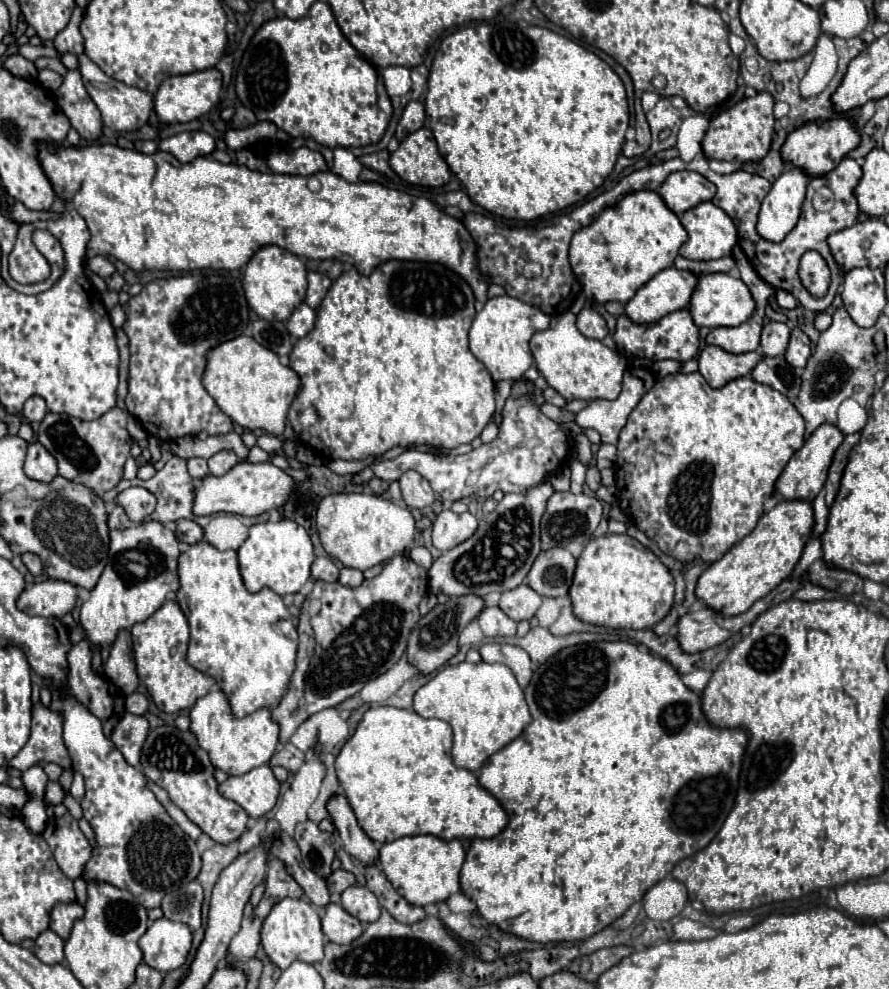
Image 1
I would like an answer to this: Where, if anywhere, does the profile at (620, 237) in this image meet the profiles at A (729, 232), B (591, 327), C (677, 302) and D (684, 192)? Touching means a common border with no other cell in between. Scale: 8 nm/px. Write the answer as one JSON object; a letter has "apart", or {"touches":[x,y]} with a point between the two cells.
{"A":{"touches":[687,235]},"B":{"touches":[583,308]},"C":{"touches":[648,280]},"D":{"touches":[666,205]}}

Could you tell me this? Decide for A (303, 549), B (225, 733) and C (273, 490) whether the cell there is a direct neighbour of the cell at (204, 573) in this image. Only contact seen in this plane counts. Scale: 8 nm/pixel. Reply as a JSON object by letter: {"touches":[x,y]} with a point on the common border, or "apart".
{"A":{"touches":[244,583]},"B":{"touches":[232,709]},"C":"apart"}

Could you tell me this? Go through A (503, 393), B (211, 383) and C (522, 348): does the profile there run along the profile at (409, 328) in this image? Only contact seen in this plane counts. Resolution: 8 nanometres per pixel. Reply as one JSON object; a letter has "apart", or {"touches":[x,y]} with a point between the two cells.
{"A":{"touches":[494,397]},"B":{"touches":[296,391]},"C":{"touches":[474,354]}}

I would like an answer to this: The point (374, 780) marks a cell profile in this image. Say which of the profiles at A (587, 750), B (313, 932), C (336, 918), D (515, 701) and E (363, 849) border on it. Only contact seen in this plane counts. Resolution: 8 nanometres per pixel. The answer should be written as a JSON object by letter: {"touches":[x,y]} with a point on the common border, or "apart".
{"A":{"touches":[500,804]},"B":"apart","C":"apart","D":{"touches":[452,738]},"E":{"touches":[356,817]}}

